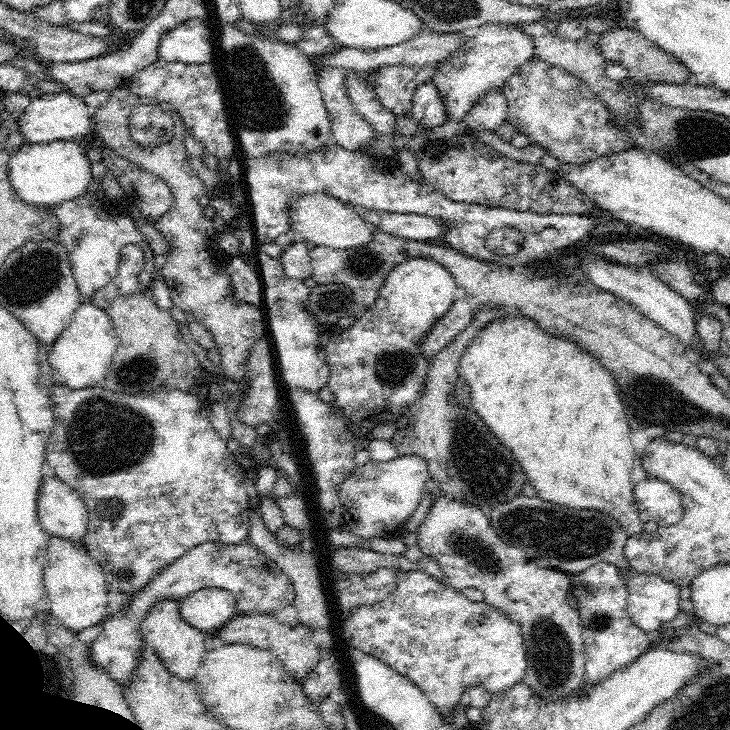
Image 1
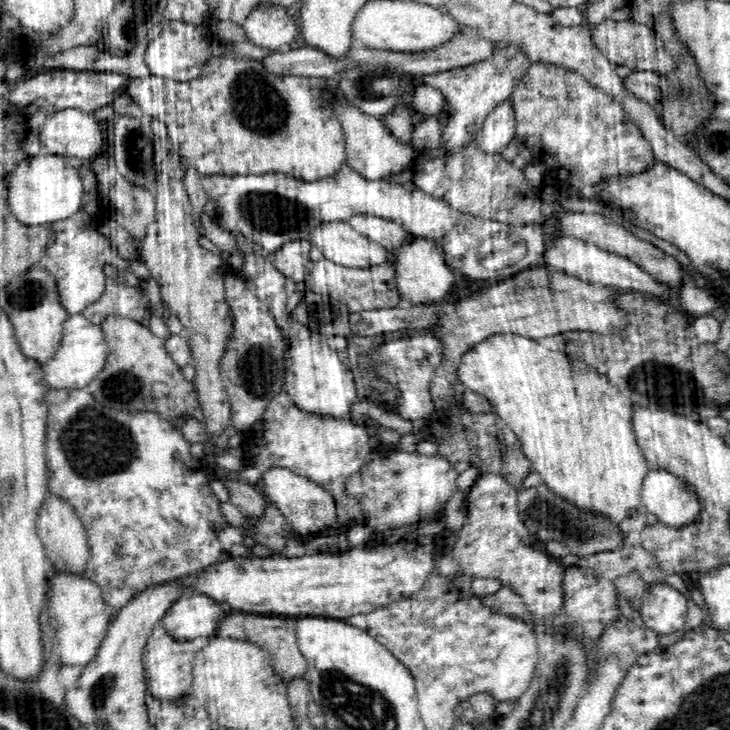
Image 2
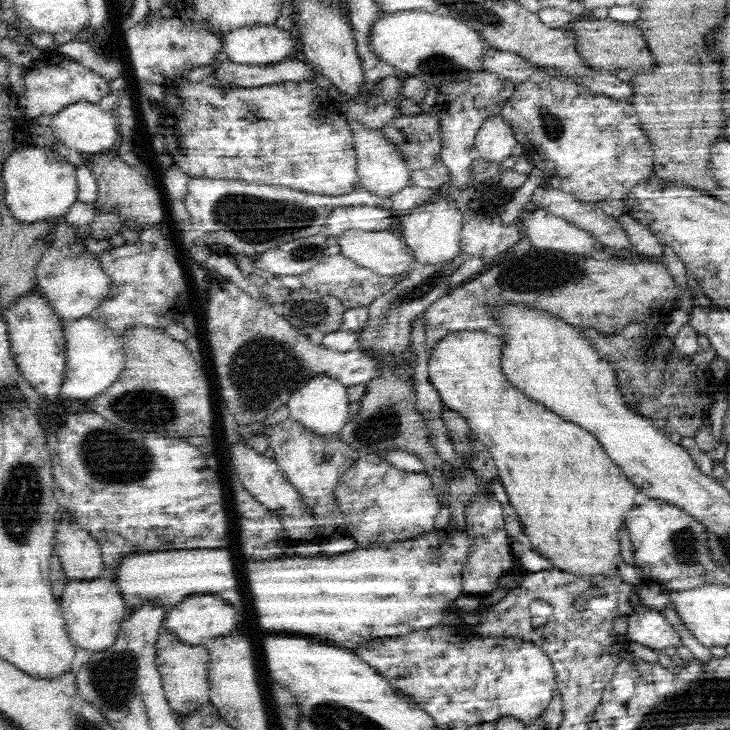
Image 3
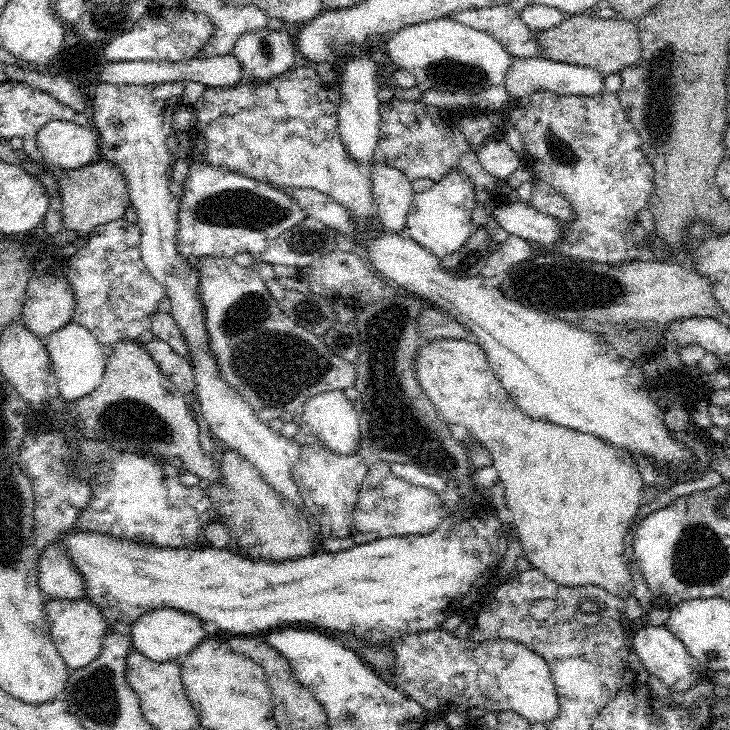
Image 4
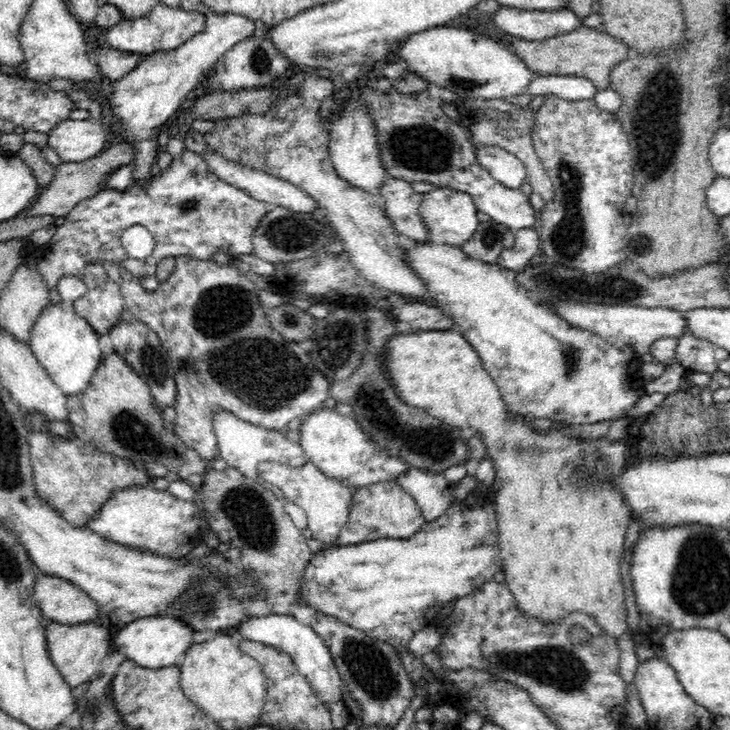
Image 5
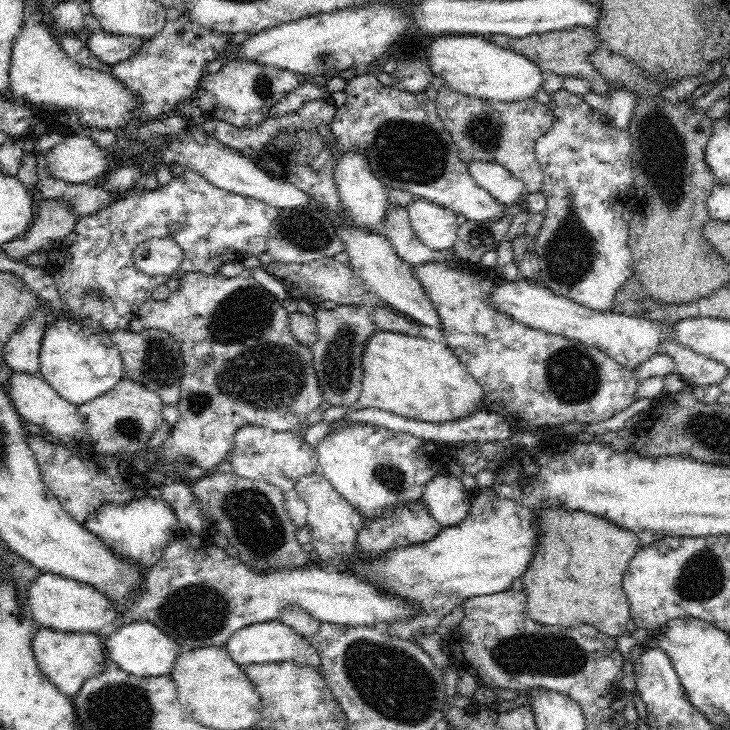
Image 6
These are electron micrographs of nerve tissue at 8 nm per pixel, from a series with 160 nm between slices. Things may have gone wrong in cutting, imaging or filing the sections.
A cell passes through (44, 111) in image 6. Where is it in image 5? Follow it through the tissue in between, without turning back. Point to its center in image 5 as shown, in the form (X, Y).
(54, 45)

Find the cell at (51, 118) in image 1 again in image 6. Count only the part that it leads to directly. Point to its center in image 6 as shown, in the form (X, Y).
(79, 159)

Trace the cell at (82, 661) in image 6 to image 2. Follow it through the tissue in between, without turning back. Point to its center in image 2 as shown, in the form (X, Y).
(77, 611)

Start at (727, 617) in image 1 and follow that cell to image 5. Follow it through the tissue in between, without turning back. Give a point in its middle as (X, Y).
(713, 673)

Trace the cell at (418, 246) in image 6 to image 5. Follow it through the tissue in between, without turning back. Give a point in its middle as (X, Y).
(403, 202)

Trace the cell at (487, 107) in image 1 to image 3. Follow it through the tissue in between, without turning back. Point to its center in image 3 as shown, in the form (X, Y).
(496, 142)

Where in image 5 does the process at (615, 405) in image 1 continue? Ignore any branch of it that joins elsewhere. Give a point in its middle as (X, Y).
(562, 547)

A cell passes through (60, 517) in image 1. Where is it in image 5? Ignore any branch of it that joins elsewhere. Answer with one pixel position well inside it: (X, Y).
(59, 601)

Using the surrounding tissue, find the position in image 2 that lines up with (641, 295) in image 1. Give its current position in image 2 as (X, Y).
(648, 292)

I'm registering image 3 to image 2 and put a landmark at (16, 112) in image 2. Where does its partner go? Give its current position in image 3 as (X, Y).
(17, 96)

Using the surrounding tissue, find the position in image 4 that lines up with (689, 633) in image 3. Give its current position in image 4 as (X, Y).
(695, 640)

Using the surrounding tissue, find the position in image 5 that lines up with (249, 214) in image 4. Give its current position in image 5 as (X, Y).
(232, 207)

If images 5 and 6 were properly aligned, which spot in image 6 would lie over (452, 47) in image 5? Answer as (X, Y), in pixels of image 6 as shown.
(451, 45)

